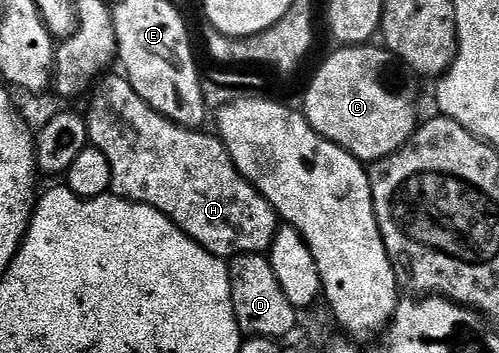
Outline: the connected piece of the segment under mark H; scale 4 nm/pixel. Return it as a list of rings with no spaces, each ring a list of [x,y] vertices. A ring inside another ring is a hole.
[[[123,75],[112,76],[105,76],[91,90],[90,98],[92,97],[92,102],[88,105],[88,113],[86,112],[88,140],[91,148],[102,151],[102,155],[106,155],[106,160],[110,162],[110,175],[112,176],[111,192],[115,196],[121,197],[124,201],[137,201],[139,205],[148,205],[150,208],[158,210],[162,215],[169,217],[190,239],[194,239],[203,249],[210,251],[214,256],[221,259],[231,259],[243,253],[267,254],[272,248],[272,240],[276,238],[278,228],[276,208],[237,171],[235,163],[232,162],[228,154],[228,148],[220,140],[219,136],[213,135],[211,132],[208,134],[208,131],[183,129],[182,126],[175,125],[173,121],[166,119],[158,111],[154,111],[154,107],[150,107],[150,103],[146,103],[146,99],[142,99],[142,95],[138,95],[138,91],[134,91],[134,87],[127,77]]]

